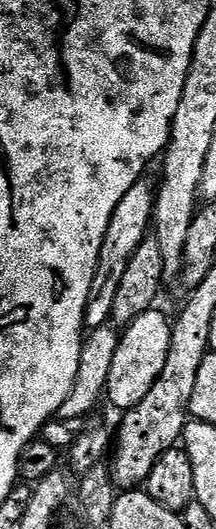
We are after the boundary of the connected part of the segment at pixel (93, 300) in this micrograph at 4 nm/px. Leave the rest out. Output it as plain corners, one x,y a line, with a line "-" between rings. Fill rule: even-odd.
140,179
133,187
129,187
129,191
125,191
125,199
121,199
121,203
117,203
117,211
113,211
113,219
109,219
109,231
105,231
105,239
101,243
101,255
97,259
97,271
93,275
93,287
89,291
89,299
83,316
84,326
88,330
96,329
111,321
113,298
117,296
117,287
121,284
121,275
125,275
125,267
129,263
133,251
137,251
137,247
141,247
141,243
149,235
149,230
152,228
155,195
156,190
153,185
150,185
147,179

